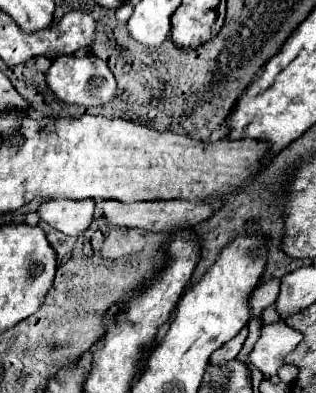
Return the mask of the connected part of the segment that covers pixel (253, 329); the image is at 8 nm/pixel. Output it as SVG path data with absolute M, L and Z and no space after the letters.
M256 317L256 319L252 319L248 323L248 337L246 337L246 341L244 341L244 345L242 345L242 349L240 349L238 357L236 357L238 361L242 361L242 365L250 365L246 359L248 359L252 347L256 345L256 341L258 341L258 337L262 333L262 325L264 325L264 319L262 317Z

